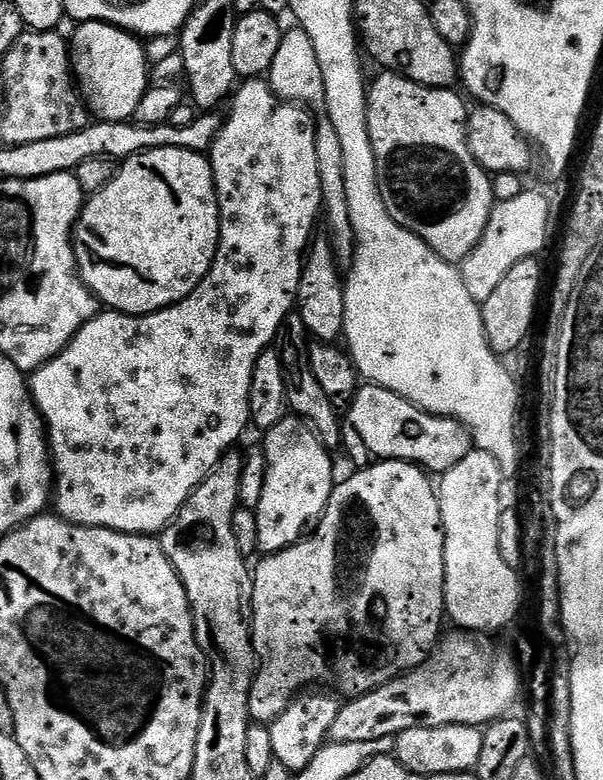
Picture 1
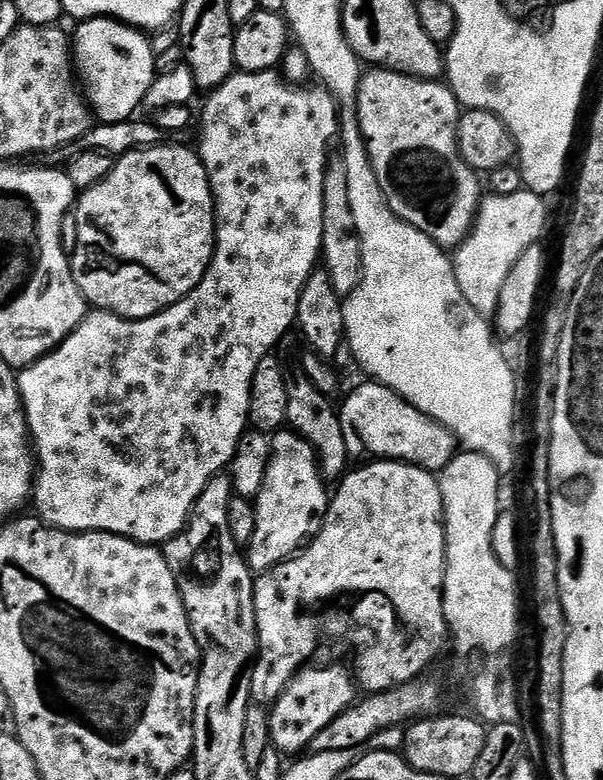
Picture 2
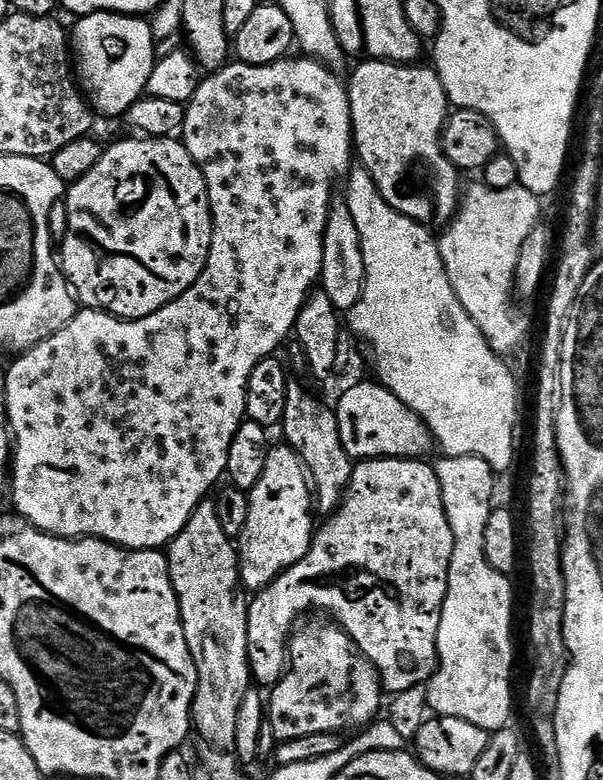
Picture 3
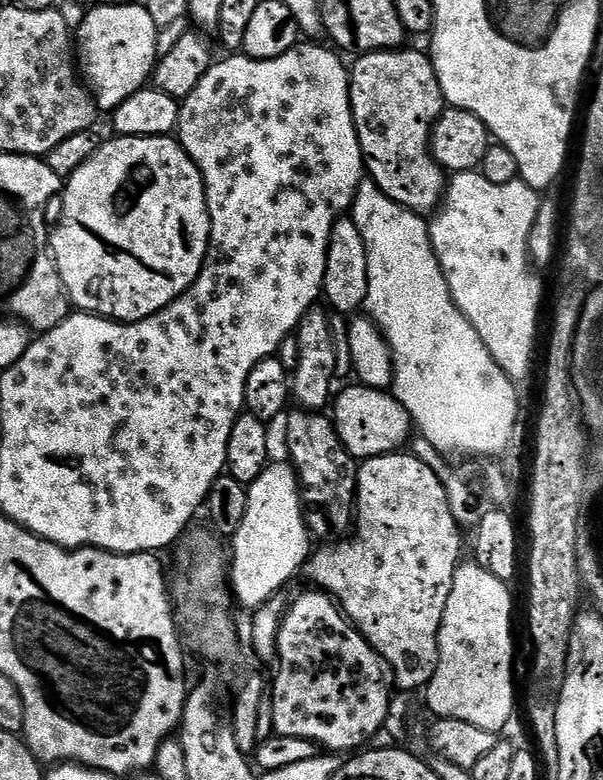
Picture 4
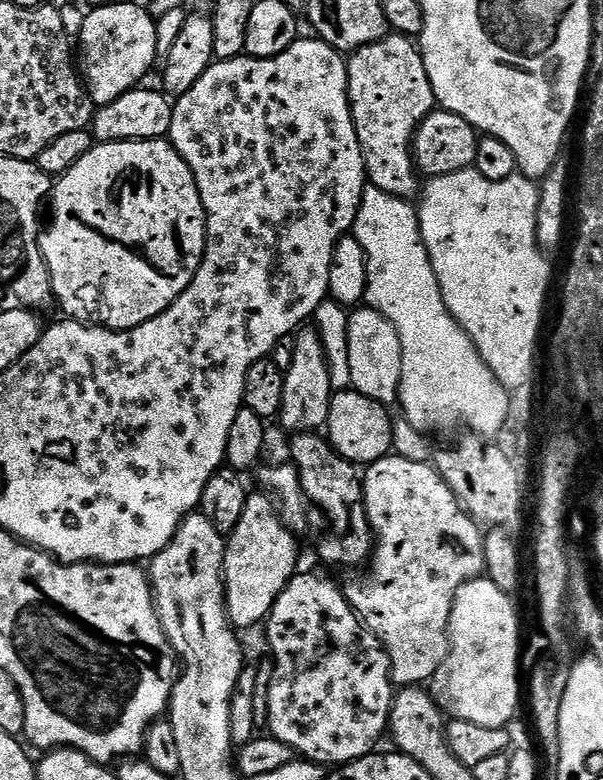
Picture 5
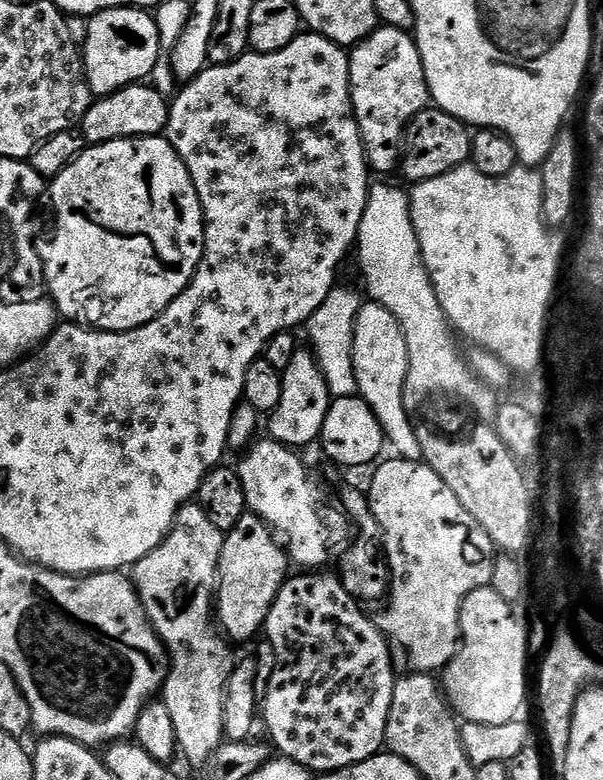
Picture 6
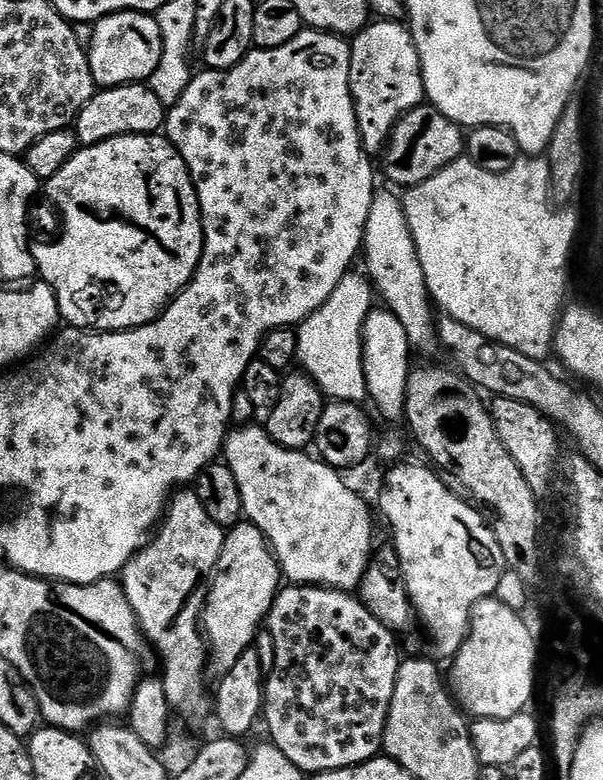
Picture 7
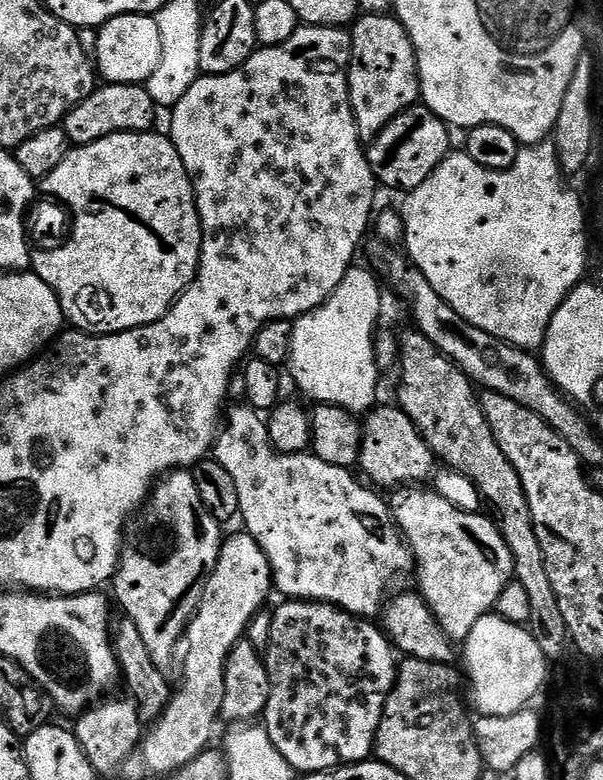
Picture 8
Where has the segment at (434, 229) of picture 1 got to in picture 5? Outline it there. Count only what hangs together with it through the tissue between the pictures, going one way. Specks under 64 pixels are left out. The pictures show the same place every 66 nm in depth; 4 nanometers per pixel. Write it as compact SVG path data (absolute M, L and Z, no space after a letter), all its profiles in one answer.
M389 34L376 44L351 53L346 63L348 104L352 107L358 142L362 146L367 179L371 187L380 188L386 194L412 198L422 188L413 159L412 140L416 127L437 107L420 49L407 36Z

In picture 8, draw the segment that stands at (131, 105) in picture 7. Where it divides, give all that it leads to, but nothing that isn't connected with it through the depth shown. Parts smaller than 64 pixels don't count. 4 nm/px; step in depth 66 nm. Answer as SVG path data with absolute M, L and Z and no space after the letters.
M105 83L68 112L62 121L62 127L73 145L79 146L92 144L93 141L108 137L111 133L151 131L155 127L156 115L158 115L158 109L150 98L147 87Z

